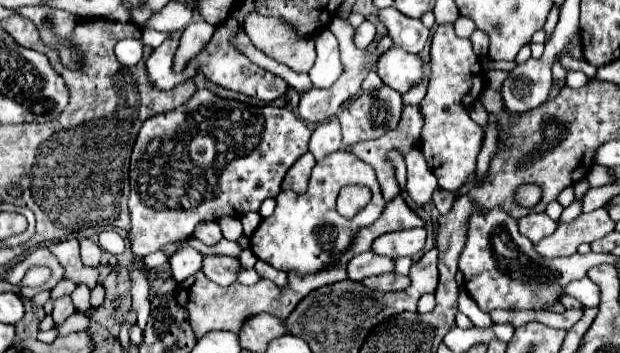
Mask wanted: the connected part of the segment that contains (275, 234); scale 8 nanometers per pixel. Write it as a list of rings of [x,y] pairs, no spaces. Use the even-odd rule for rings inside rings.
[[[340,150],[340,152],[326,156],[322,162],[316,162],[316,166],[312,168],[310,186],[304,194],[280,192],[276,196],[274,214],[264,218],[260,226],[254,230],[250,238],[250,248],[260,260],[272,264],[274,268],[286,274],[288,272],[296,272],[298,276],[316,274],[316,272],[322,272],[324,268],[338,264],[340,256],[352,246],[358,230],[380,218],[384,204],[386,202],[380,194],[374,168],[358,160],[354,154]],[[348,184],[362,184],[372,190],[372,200],[352,220],[342,218],[336,212],[336,196],[340,188]]]

